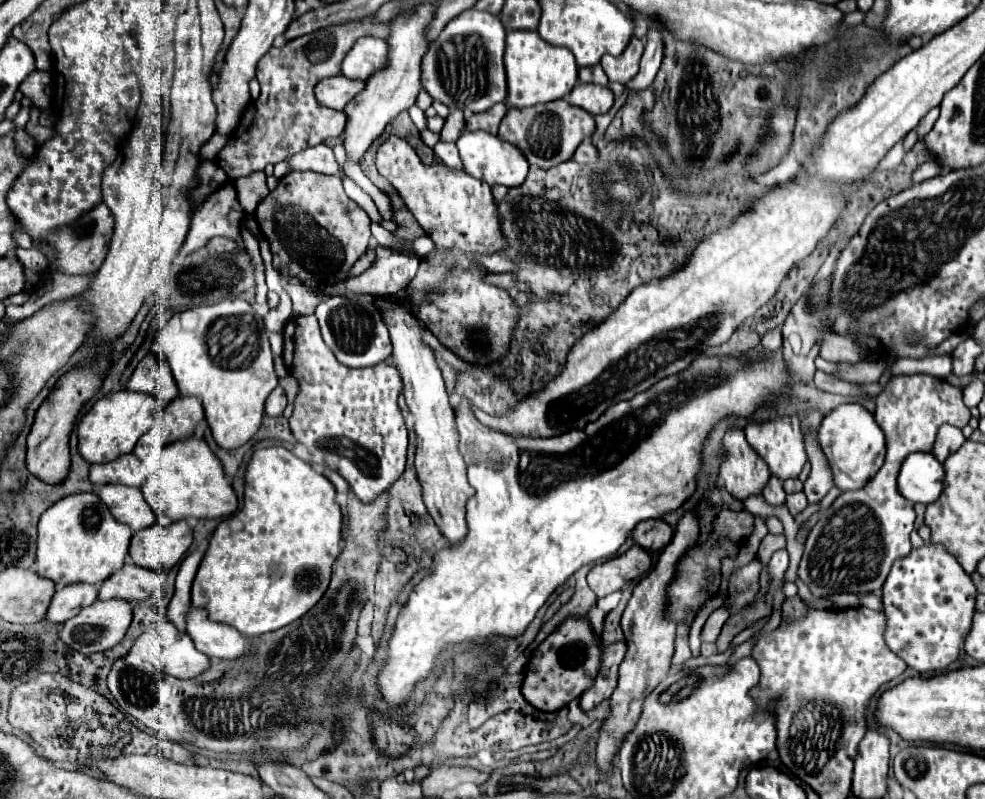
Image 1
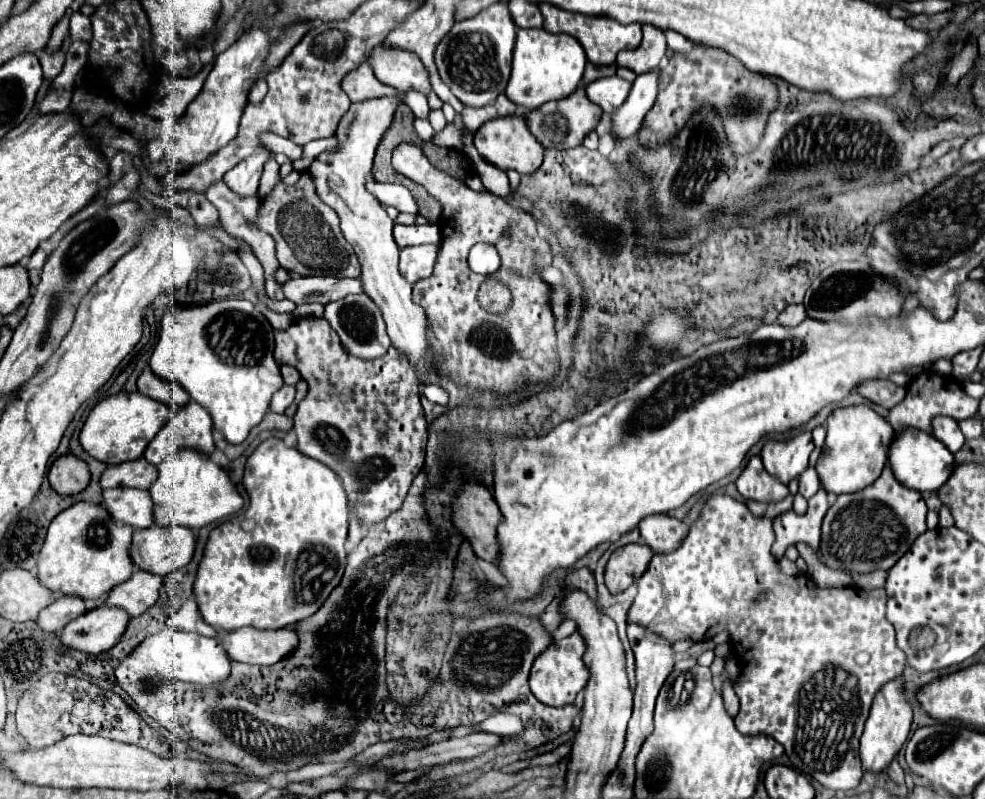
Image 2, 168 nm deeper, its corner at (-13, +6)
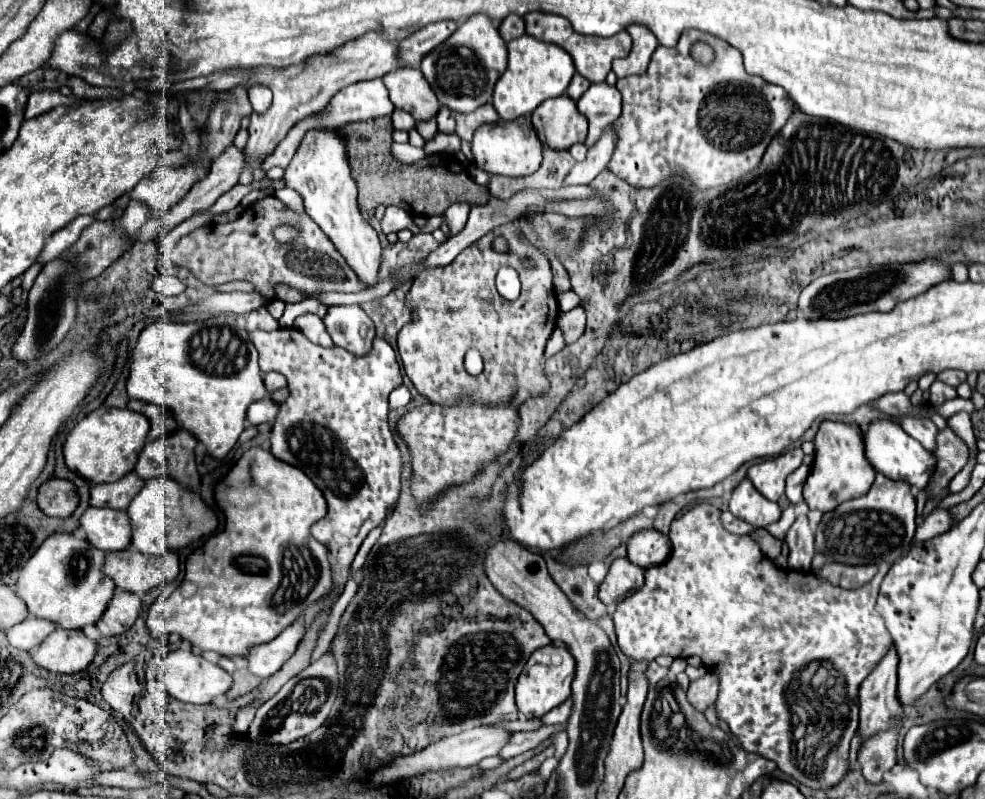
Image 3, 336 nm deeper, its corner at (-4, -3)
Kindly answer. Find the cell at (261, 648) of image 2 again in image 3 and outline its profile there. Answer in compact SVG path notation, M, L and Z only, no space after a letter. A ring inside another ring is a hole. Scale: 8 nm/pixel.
M296 618L272 642L254 646L250 650L250 654L246 656L248 670L260 678L272 676L294 654L302 636L304 636L304 618Z

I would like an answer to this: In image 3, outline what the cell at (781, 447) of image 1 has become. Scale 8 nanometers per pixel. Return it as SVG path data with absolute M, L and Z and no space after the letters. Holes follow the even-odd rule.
M792 448L776 458L752 464L748 468L748 480L768 500L776 502L784 494L786 476L802 464L802 448Z

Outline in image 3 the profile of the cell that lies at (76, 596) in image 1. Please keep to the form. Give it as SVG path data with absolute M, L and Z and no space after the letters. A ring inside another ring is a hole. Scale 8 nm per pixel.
M28 616L24 622L8 628L4 634L8 638L8 644L18 648L18 650L34 650L36 646L40 646L40 642L54 630L56 626L52 626L52 622L44 622L44 620L36 620L32 616Z

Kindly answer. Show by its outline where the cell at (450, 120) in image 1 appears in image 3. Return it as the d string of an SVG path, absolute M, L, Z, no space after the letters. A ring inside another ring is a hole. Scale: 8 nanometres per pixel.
M392 144L390 154L394 152L394 160L402 162L402 164L414 164L420 158L424 158L424 150L422 148L414 148L410 144Z

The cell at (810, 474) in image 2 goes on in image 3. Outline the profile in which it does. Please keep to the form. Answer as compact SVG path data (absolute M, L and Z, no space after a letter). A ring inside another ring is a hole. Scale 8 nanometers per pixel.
M802 464L800 468L796 468L788 478L786 478L786 496L790 498L792 504L802 502L802 486L806 482L810 468L806 464Z

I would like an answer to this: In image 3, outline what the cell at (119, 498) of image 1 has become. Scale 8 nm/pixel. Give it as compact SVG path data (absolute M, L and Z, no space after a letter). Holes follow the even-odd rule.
M88 508L80 518L80 528L86 532L86 540L90 546L102 552L118 552L128 548L128 538L132 536L128 530L126 512L108 510L108 508Z

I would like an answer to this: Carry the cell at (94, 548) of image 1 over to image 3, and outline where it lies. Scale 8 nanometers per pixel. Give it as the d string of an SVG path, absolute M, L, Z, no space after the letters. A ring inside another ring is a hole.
M54 534L44 540L20 570L16 594L24 600L34 618L50 620L58 628L82 630L84 626L100 620L116 590L116 586L100 574L100 562L104 562L104 552L92 550L84 538L74 534Z

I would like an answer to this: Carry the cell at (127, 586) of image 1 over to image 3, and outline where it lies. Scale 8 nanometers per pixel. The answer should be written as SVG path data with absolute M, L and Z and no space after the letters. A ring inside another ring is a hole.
M116 590L108 612L104 612L104 616L96 626L102 632L102 636L124 634L138 618L138 610L140 610L140 598L136 598L134 594L124 594L122 590Z

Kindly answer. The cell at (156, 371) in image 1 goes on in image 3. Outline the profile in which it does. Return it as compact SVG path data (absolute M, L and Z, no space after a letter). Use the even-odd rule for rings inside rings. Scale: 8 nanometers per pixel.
M130 400L130 402L128 402L128 408L134 410L134 412L144 414L144 416L152 422L148 440L164 438L164 436L168 436L168 434L172 434L172 432L178 430L176 420L174 420L172 414L168 414L168 410L164 410L162 406L148 404L148 402L140 402L140 400Z

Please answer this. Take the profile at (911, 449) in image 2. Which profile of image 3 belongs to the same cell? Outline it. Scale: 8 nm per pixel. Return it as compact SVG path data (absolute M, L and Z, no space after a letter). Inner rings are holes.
M884 418L884 420L872 420L868 428L862 432L864 438L864 452L868 462L876 472L882 472L890 480L902 480L908 482L910 486L916 486L920 490L926 488L928 478L932 476L932 470L936 466L936 458L930 450L920 446L914 438L910 438L896 420Z

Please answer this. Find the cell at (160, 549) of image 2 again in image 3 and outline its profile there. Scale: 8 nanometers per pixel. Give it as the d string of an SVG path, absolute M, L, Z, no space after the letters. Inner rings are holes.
M128 548L120 554L106 554L102 574L108 576L116 588L140 596L178 576L178 556L164 554L164 558L144 558L144 554Z

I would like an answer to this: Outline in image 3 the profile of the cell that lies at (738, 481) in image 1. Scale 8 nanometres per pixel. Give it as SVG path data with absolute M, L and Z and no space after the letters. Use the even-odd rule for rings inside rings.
M748 478L742 480L736 486L736 490L732 492L728 510L736 518L752 524L754 528L766 528L768 524L776 522L782 514L778 504L766 500L764 496L760 496L760 492L752 486L752 482Z

